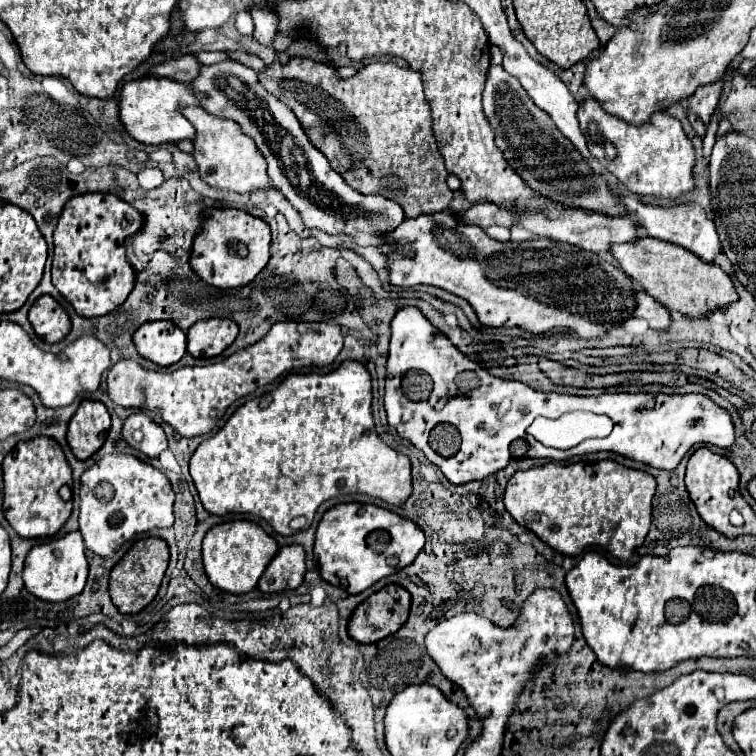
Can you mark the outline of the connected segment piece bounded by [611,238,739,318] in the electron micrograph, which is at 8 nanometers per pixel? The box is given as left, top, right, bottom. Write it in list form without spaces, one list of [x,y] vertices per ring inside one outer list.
[[[641,238],[637,242],[617,244],[613,250],[621,270],[657,302],[671,312],[681,312],[687,318],[705,318],[737,300],[737,290],[731,278],[715,264],[705,264],[687,248],[665,244],[663,240]]]

